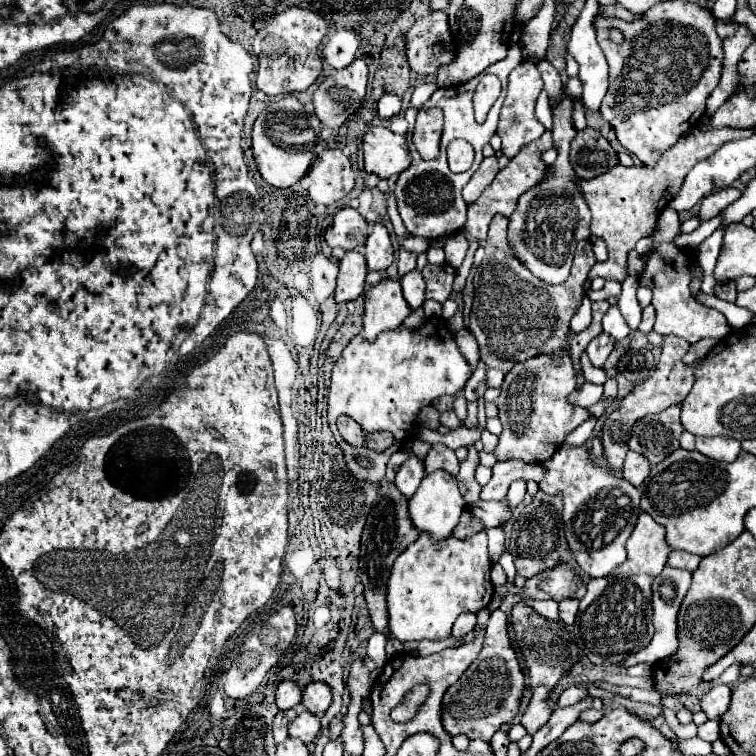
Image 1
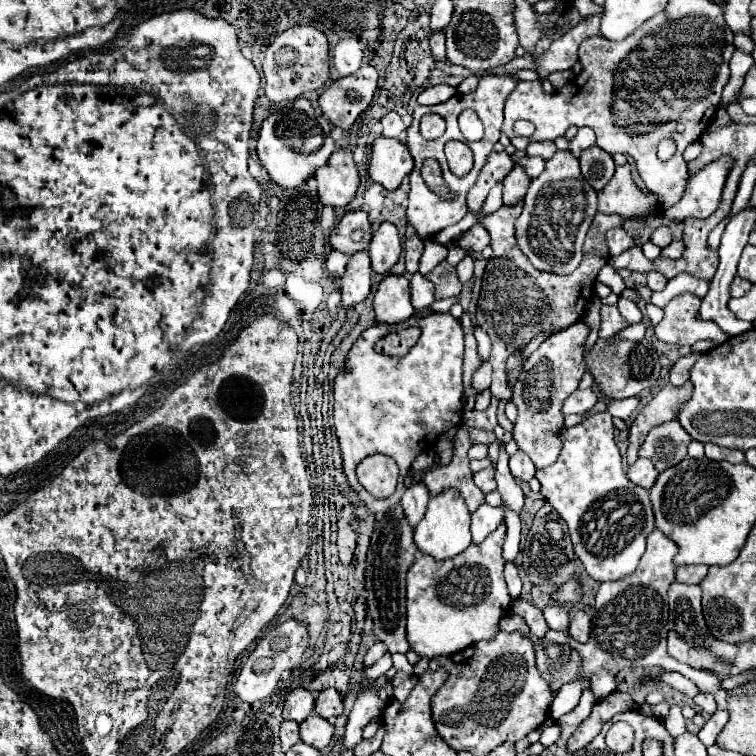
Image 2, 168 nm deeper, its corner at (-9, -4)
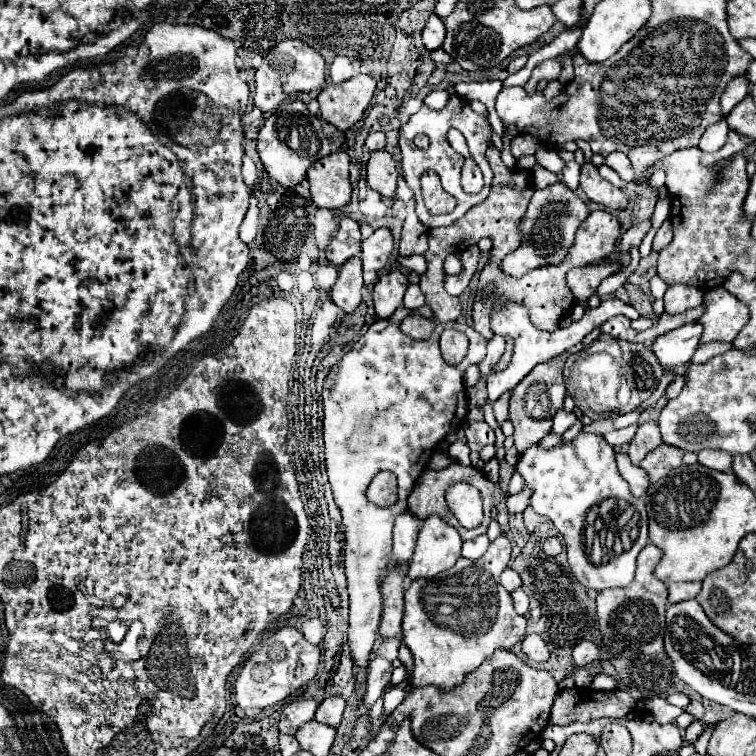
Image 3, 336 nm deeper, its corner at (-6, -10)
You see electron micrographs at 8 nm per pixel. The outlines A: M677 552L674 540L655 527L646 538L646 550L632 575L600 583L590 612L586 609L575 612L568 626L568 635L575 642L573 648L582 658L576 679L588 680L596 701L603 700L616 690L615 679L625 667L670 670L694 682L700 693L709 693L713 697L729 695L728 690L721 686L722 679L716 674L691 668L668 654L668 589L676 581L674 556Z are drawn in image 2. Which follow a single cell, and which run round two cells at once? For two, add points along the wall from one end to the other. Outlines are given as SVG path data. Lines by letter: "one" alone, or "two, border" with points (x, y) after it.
A: two, border (590, 611), (588, 638), (582, 644), (575, 644)

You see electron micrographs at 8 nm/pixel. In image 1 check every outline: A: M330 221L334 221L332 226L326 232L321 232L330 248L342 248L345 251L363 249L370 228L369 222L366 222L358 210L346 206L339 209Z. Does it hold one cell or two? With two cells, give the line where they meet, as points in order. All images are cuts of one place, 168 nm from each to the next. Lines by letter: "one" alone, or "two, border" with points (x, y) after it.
A: one

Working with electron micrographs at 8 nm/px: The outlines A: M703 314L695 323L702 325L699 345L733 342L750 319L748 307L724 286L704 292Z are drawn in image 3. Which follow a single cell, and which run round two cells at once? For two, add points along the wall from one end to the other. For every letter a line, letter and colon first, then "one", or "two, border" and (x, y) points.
A: one

